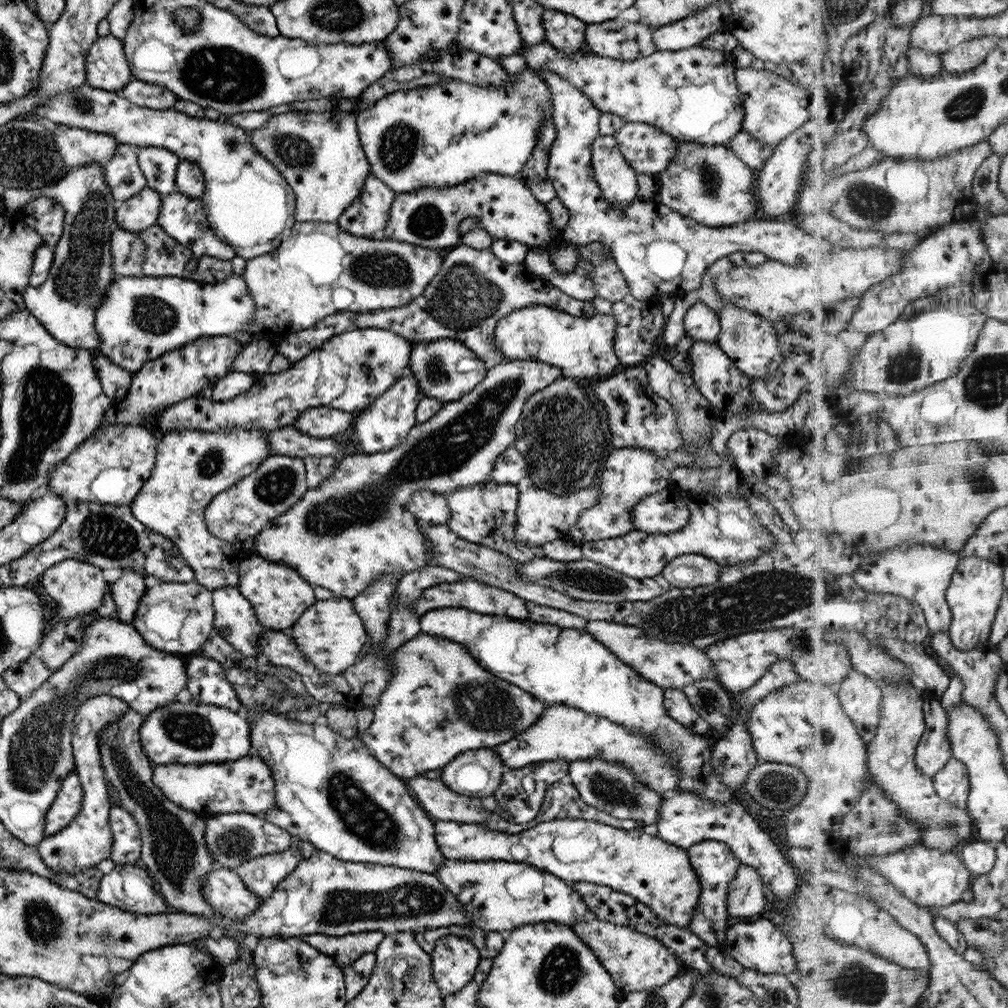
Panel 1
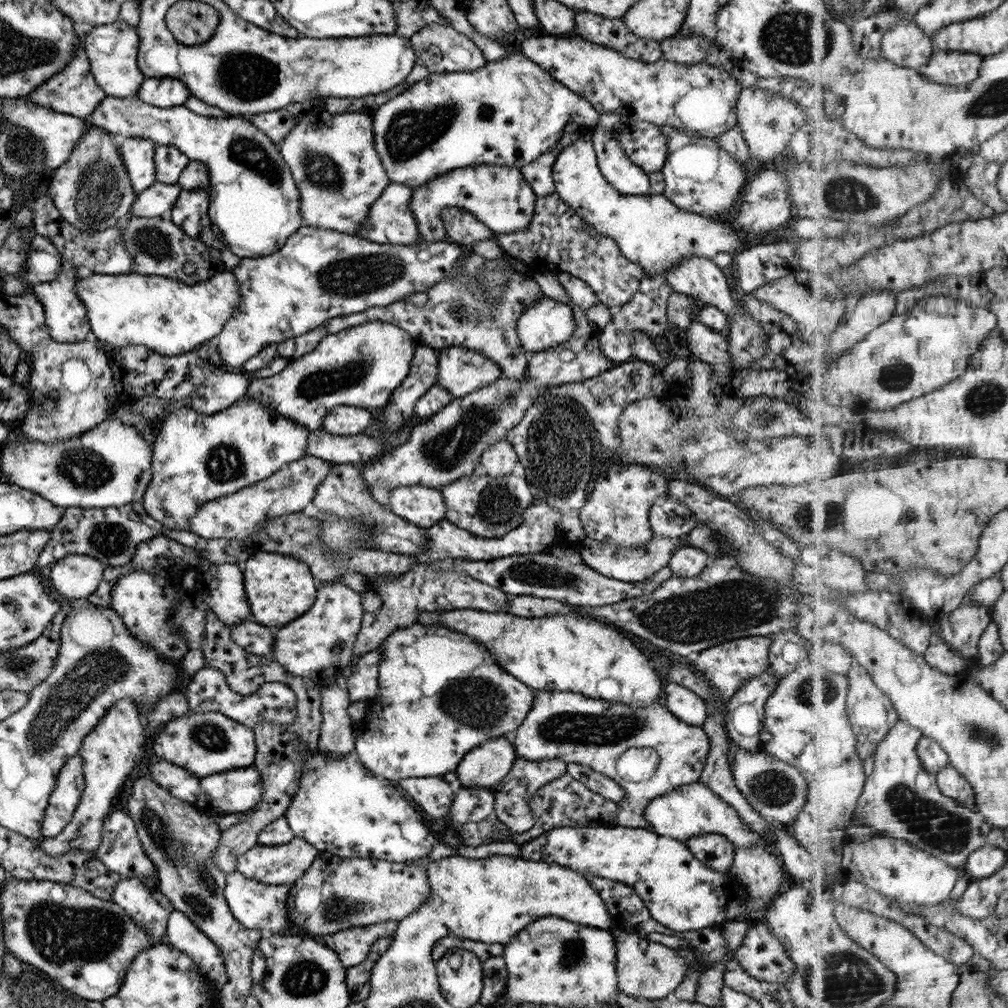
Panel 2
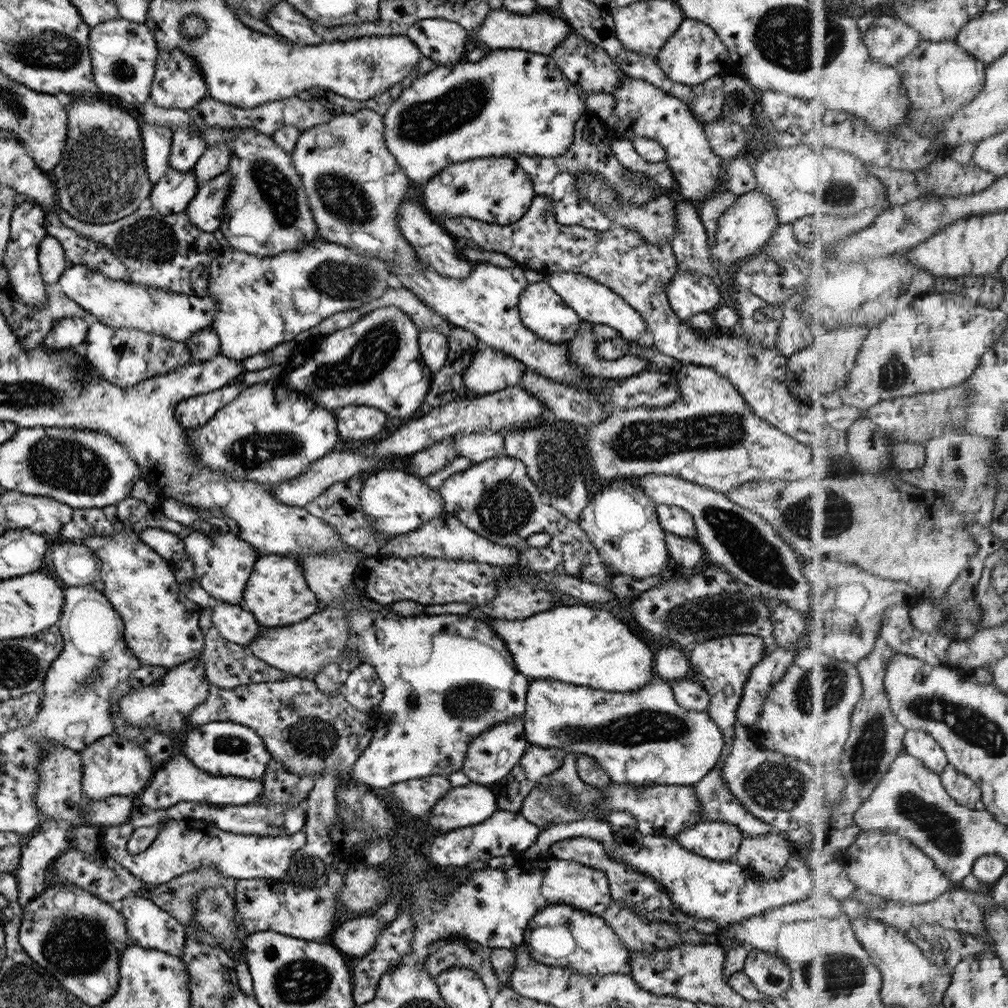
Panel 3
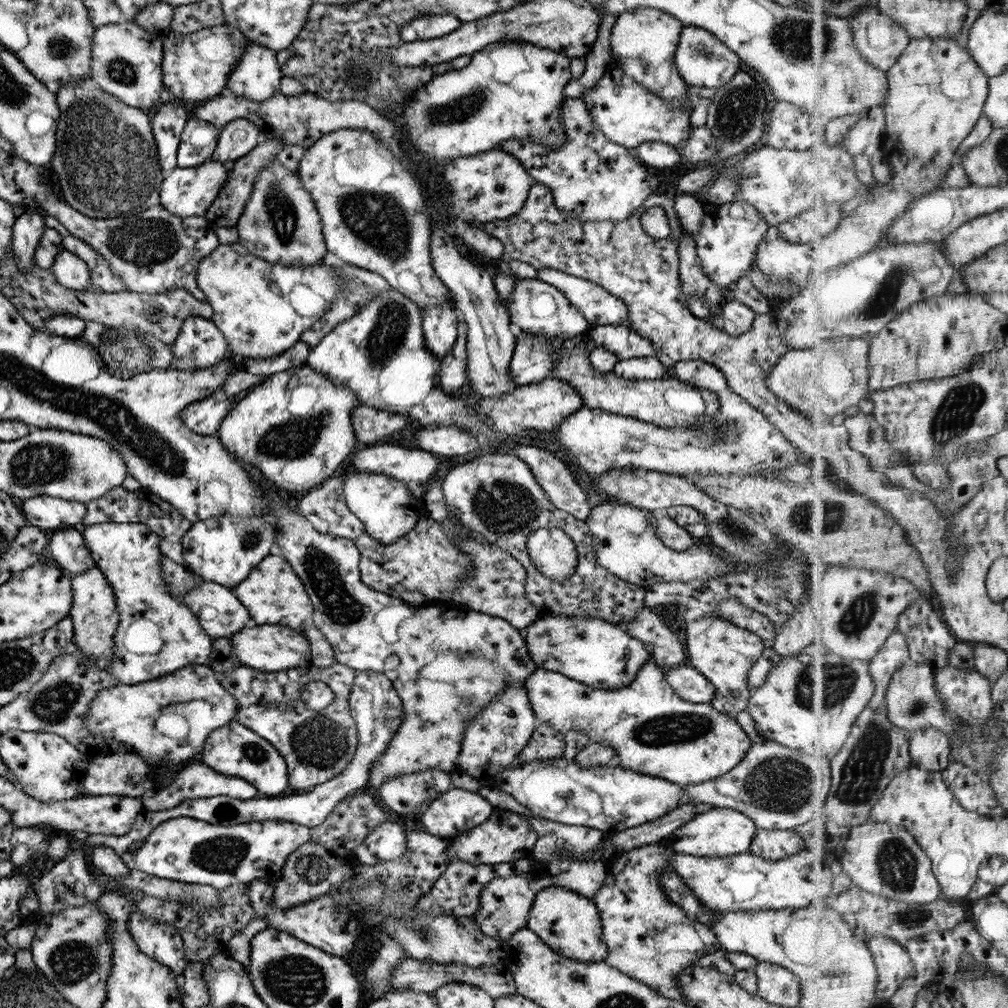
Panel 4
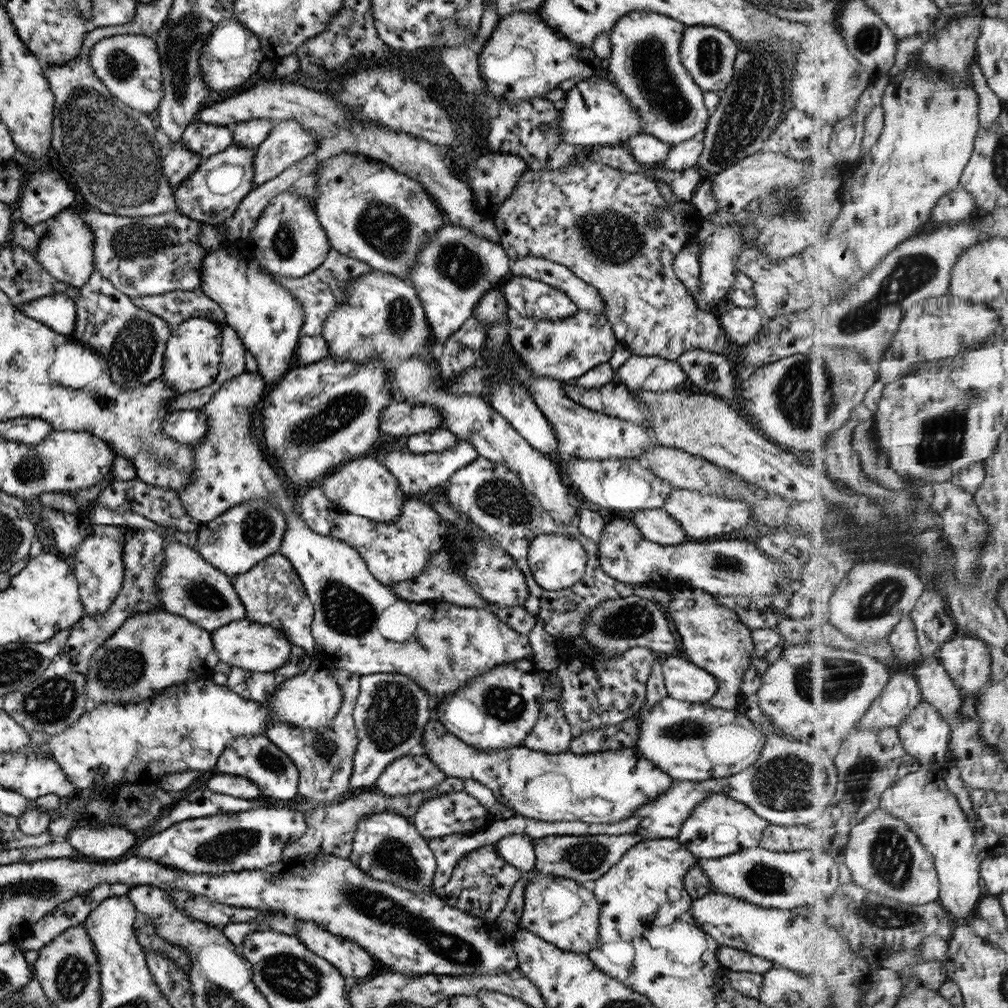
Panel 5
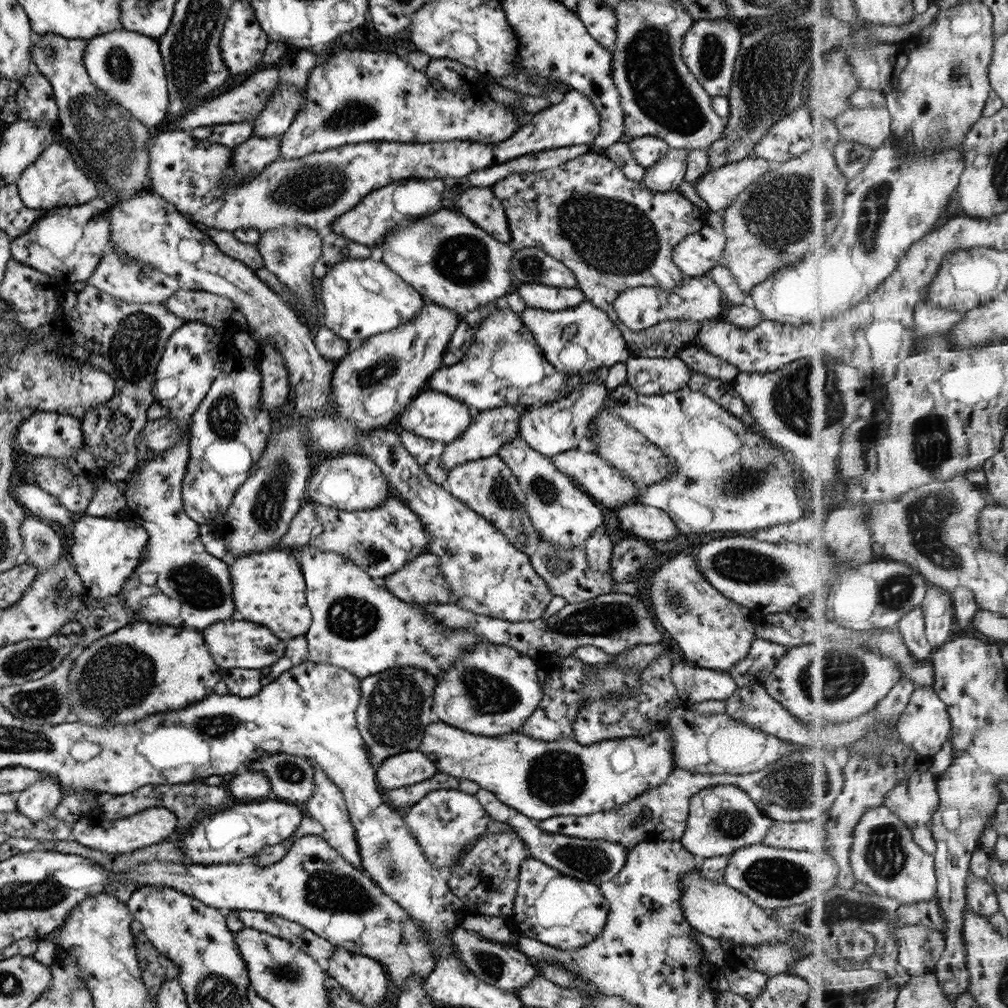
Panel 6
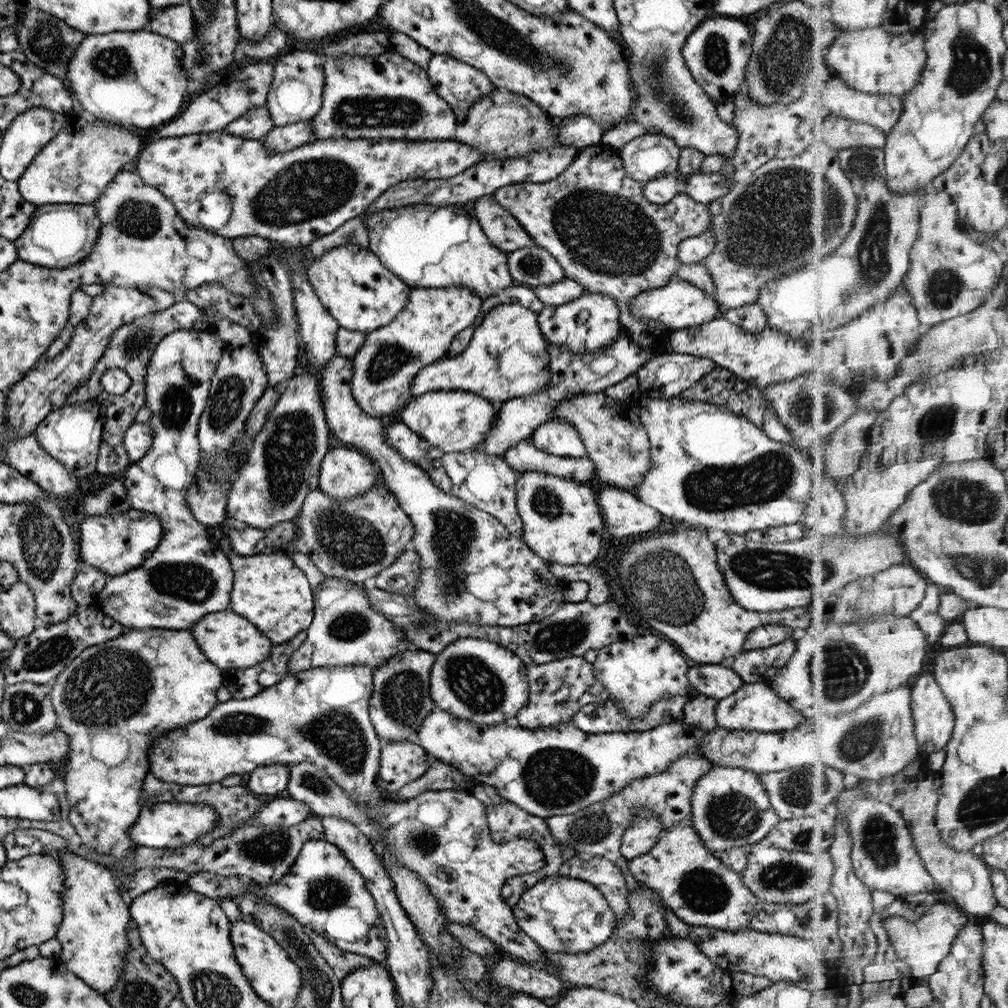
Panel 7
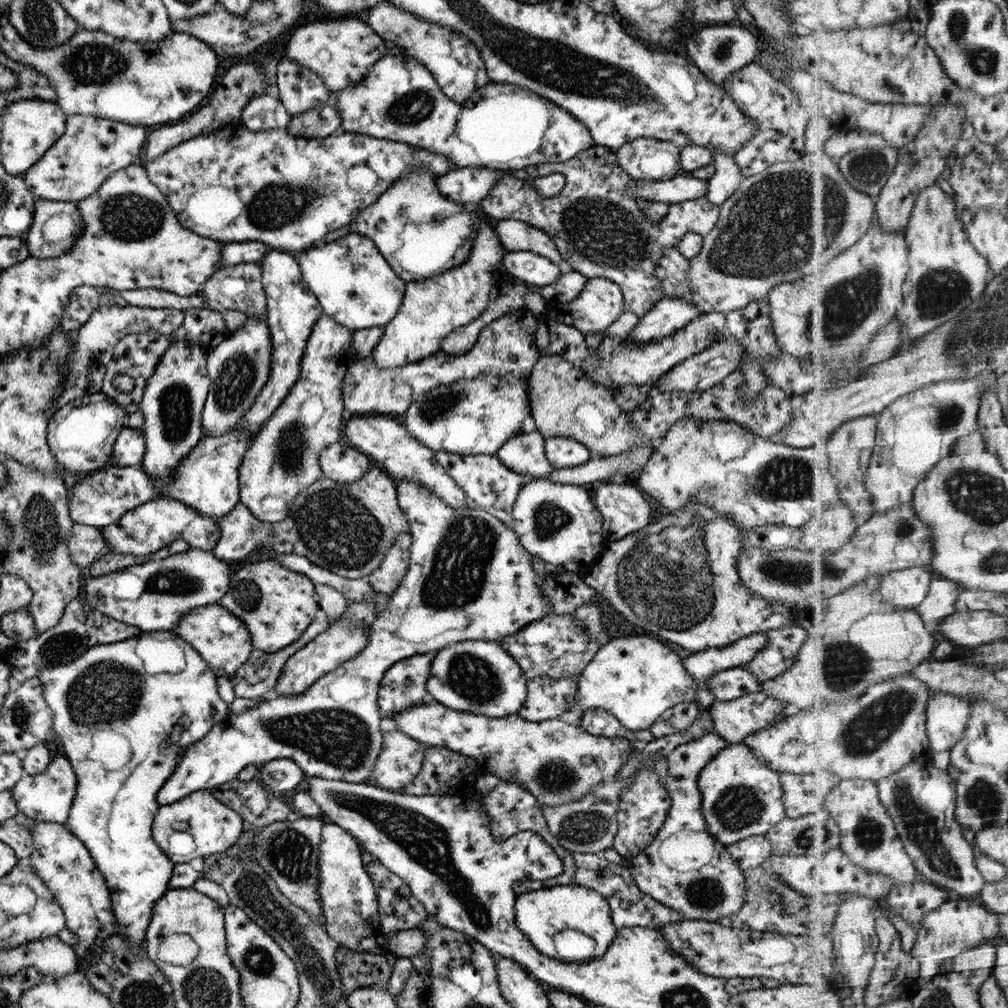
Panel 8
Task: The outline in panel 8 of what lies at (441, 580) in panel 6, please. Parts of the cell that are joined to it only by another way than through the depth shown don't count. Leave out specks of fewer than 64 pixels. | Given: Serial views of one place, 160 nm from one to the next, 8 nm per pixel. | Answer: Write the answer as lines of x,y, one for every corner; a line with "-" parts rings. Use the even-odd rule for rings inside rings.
402,532
399,537
393,539
379,566
366,578
373,590
389,596
399,586
398,582
403,578
408,567
410,544
411,534
408,532

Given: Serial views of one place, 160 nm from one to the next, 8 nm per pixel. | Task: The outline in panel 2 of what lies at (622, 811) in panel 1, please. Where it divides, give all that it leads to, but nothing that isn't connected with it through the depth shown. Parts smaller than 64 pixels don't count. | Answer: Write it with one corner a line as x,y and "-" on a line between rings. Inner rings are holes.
566,763
566,774
611,802
617,804
624,800
624,791
612,778
595,772
585,765

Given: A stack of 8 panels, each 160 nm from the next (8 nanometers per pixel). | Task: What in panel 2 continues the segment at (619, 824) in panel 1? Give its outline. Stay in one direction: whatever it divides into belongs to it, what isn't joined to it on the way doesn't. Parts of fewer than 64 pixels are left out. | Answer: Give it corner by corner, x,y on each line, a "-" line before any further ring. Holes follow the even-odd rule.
563,774
559,778
544,784
531,798
531,812
535,822
531,830
519,836
511,836
515,844
527,842
529,839
542,835
549,829
557,827
580,827
585,825
601,825
602,827
613,827
614,816
618,806
607,798
599,796
596,792
589,790
578,780
573,780
569,775

